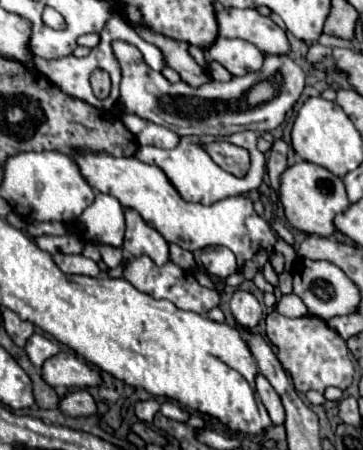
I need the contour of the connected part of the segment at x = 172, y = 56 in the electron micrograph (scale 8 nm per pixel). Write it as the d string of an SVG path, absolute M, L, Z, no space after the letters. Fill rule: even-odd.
M137 26L135 30L137 30L137 34L139 34L145 42L149 42L149 44L153 44L153 46L157 46L157 48L161 50L165 64L167 64L169 68L173 68L173 70L181 76L181 80L187 82L189 86L199 88L199 86L203 86L203 84L207 84L207 82L211 80L211 76L205 76L207 70L201 68L201 66L191 58L191 54L187 52L187 46L189 46L187 42L177 42L177 40L167 38L167 36L163 36L163 34L155 34L153 30L147 30L147 28L143 28L143 26Z

